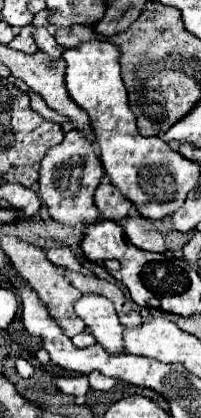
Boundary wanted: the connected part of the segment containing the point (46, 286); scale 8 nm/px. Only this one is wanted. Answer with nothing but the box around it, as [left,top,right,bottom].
[21,251,85,337]

